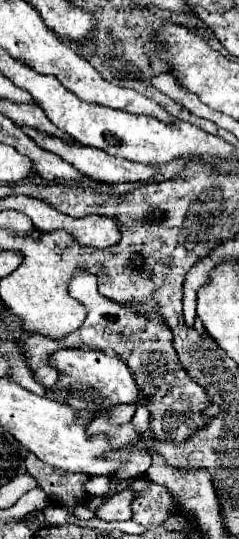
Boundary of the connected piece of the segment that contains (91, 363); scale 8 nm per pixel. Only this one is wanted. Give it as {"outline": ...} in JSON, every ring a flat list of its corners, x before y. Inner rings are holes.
{"outline":[[61,349,51,355,51,365,59,369,57,389,63,393,63,401,75,411,101,411,117,403,145,403,147,397,135,383,131,369,117,357,95,349]]}

